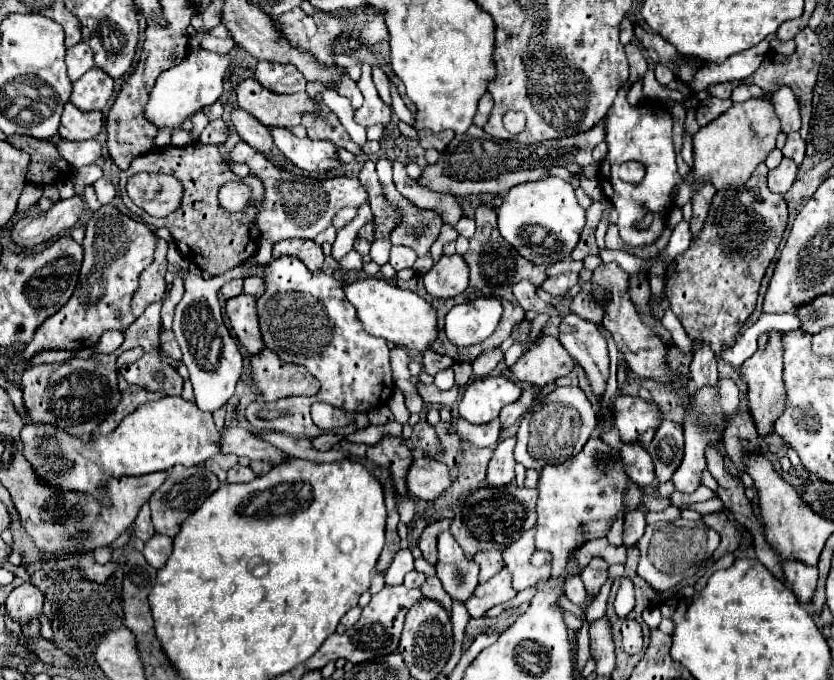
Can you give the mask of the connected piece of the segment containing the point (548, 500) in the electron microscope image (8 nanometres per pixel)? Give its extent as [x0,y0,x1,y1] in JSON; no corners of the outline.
[536,437,632,577]

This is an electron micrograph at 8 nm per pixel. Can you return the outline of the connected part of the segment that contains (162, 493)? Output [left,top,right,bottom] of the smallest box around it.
[148,465,220,537]

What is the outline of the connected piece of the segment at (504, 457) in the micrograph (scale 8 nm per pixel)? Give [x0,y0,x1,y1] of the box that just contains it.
[486,437,516,487]

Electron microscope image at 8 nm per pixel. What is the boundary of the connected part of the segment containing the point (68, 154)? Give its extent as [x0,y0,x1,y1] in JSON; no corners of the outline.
[56,139,100,167]

